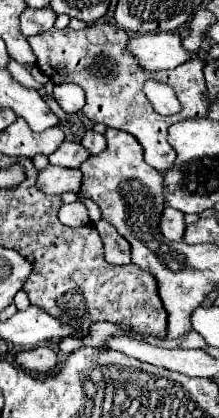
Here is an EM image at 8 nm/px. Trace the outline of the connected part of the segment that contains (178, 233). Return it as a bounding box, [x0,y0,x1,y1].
[160,207,186,241]

